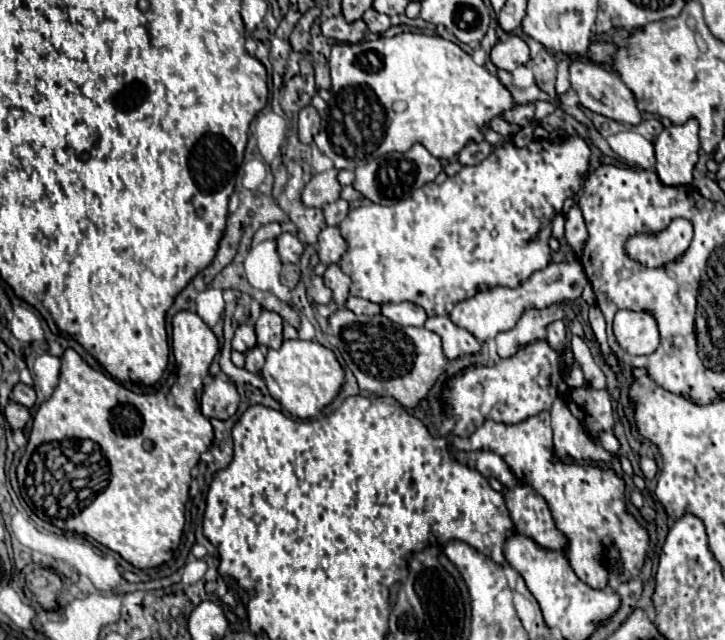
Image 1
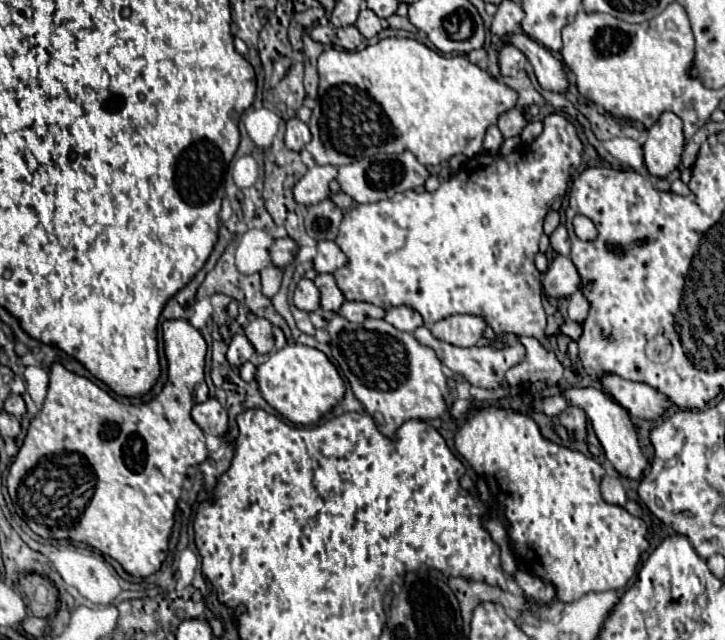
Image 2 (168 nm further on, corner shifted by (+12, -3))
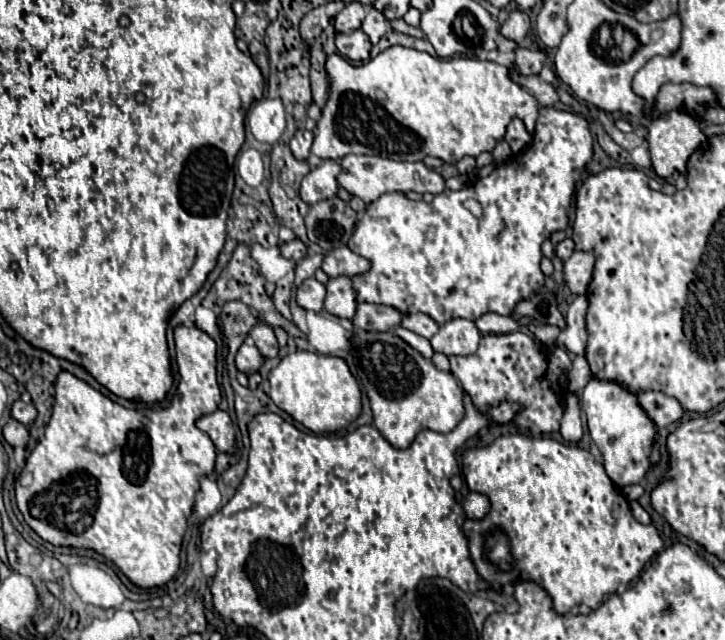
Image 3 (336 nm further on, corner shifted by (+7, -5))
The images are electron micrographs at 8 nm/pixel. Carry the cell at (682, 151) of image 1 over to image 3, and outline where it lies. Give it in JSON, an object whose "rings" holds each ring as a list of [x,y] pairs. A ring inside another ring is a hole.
{"rings":[[[669,111],[661,113],[651,125],[649,125],[649,135],[647,135],[648,150],[651,153],[653,169],[659,177],[671,177],[675,171],[685,173],[685,163],[689,155],[705,141],[705,133],[701,131],[699,119],[691,117],[689,113],[681,111]]]}

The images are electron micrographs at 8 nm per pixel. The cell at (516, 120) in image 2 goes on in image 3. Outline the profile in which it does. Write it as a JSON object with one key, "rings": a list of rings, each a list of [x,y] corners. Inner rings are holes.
{"rings":[[[515,117],[515,119],[507,125],[505,141],[509,143],[509,147],[511,147],[511,151],[513,151],[515,155],[519,155],[519,153],[531,143],[531,135],[527,133],[527,129],[525,129],[525,125],[523,125],[521,119]]]}

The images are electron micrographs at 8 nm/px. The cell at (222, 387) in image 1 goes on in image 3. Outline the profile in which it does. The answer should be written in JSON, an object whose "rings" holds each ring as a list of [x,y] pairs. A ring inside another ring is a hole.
{"rings":[[[217,409],[215,413],[201,417],[197,421],[197,427],[211,437],[211,441],[215,443],[215,447],[219,451],[229,453],[229,455],[233,455],[237,451],[237,447],[235,447],[235,429],[233,429],[231,417],[225,411]]]}

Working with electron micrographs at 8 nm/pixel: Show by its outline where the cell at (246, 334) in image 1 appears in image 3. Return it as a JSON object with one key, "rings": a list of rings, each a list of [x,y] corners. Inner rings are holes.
{"rings":[[[241,345],[239,351],[237,351],[237,357],[235,357],[235,363],[237,363],[237,369],[245,375],[251,375],[251,373],[257,373],[263,365],[263,355],[259,353],[259,349],[255,345]]]}

